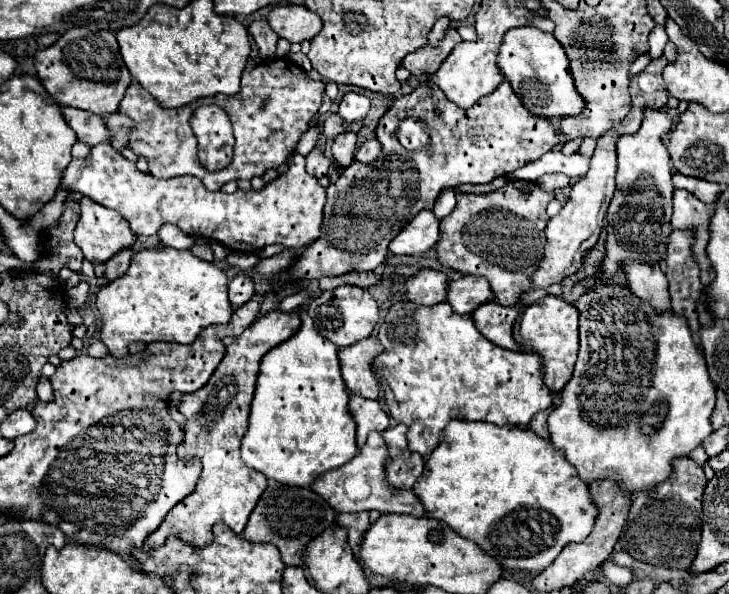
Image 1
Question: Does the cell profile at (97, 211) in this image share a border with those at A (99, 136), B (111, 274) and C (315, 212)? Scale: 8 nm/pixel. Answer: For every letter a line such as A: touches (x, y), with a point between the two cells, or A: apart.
A: apart
B: touches (117, 253)
C: touches (112, 209)

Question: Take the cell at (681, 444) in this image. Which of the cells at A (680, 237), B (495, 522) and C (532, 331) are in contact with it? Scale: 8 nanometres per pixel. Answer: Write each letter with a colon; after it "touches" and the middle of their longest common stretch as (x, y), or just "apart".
A: touches (688, 325)
B: touches (569, 462)
C: touches (578, 348)

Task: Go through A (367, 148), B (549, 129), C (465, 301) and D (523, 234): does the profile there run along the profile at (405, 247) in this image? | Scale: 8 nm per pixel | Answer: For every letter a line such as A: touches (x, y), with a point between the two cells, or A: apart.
A: apart
B: touches (404, 227)
C: apart
D: touches (438, 235)

